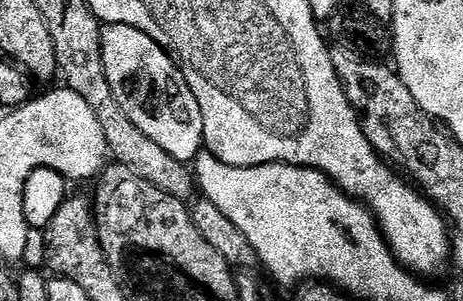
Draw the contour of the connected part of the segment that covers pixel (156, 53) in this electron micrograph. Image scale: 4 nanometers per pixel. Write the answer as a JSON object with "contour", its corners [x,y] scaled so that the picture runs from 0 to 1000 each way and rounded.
{"contour":[[[233,80],[218,96],[216,116],[229,266],[238,266],[246,332],[263,346],[263,372],[272,372],[333,478],[359,492],[376,532],[413,542],[441,478],[436,359],[428,359],[410,279],[402,279],[393,239],[371,209],[371,189],[298,93]]]}

